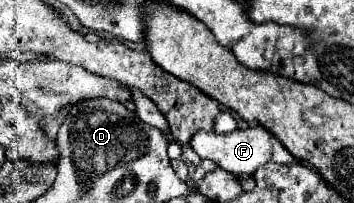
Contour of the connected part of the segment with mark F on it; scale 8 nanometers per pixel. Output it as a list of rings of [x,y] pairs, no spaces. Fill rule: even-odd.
[[[262,125],[248,127],[248,129],[236,129],[232,133],[216,133],[212,131],[196,131],[190,139],[190,147],[200,155],[200,159],[210,159],[224,171],[232,175],[252,175],[258,167],[262,167],[268,161],[274,163],[298,163],[298,159]]]

